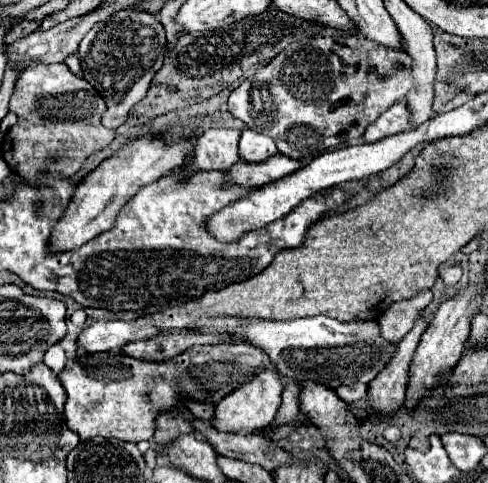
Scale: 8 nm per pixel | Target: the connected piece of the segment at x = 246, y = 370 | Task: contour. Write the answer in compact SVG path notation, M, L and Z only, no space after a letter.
M221 343L221 345L197 345L189 351L173 357L171 361L151 363L141 361L133 357L125 357L121 353L97 353L97 355L83 355L81 359L67 361L67 367L59 373L59 379L67 391L67 403L65 403L65 417L67 425L81 437L115 437L119 441L127 443L139 443L149 441L155 433L155 419L161 413L169 413L173 409L179 409L185 405L185 399L199 401L199 403L211 403L217 405L223 397L227 397L231 391L235 391L243 381L253 379L259 371L273 369L271 359L261 351L259 347L251 343Z

